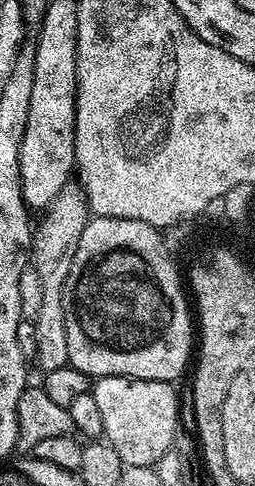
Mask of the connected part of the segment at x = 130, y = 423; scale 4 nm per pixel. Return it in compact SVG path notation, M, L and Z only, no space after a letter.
M106 376L97 378L91 383L90 393L94 396L94 401L98 403L102 416L103 437L114 448L114 452L118 452L125 466L155 467L161 456L175 443L178 437L176 425L180 422L180 406L176 403L176 388L171 382L126 376Z

